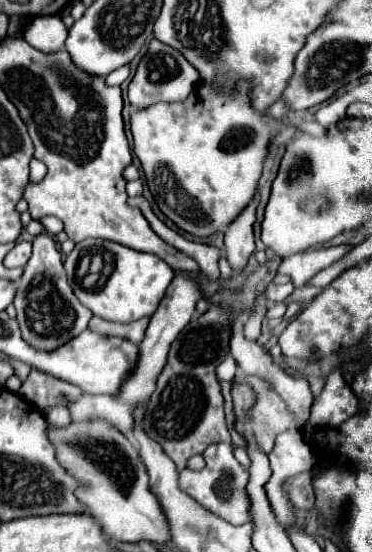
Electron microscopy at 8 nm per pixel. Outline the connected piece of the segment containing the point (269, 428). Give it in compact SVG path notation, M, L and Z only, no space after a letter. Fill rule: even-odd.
M242 377L242 381L252 385L258 397L258 403L254 405L246 423L254 425L254 439L260 449L266 449L266 453L270 453L276 435L292 429L292 415L288 413L284 401L280 401L280 397L270 391L260 377Z

